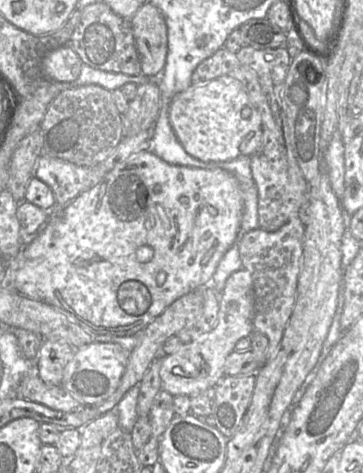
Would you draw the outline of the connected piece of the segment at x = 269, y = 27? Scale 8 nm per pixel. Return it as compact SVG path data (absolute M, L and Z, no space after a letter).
M267 17L250 19L238 28L244 38L244 46L256 49L286 48L286 32Z

